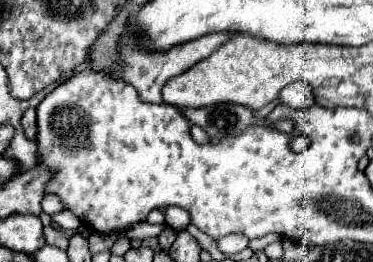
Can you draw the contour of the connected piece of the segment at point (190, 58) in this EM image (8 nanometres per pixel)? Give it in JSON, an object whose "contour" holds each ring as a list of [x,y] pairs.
{"contour":[[[127,32],[127,34],[121,34],[121,66],[117,68],[119,76],[133,84],[139,92],[139,98],[143,102],[161,102],[161,88],[165,86],[165,82],[185,70],[189,70],[193,64],[201,62],[203,58],[207,58],[209,54],[213,54],[225,40],[229,40],[231,34],[221,34],[221,32],[215,32],[215,34],[207,34],[207,36],[201,36],[197,40],[191,40],[187,44],[179,44],[175,48],[169,48],[165,52],[145,52],[145,48],[141,48],[141,38],[135,34],[135,32]]]}

